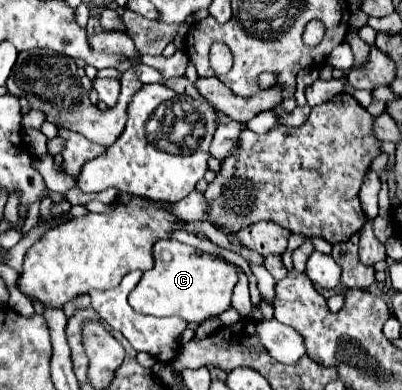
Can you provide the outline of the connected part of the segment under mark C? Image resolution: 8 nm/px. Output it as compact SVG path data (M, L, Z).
M158 240L154 244L154 268L144 272L138 286L130 292L128 302L140 314L180 316L186 322L202 322L230 308L230 296L238 282L234 266L196 252L178 240Z

